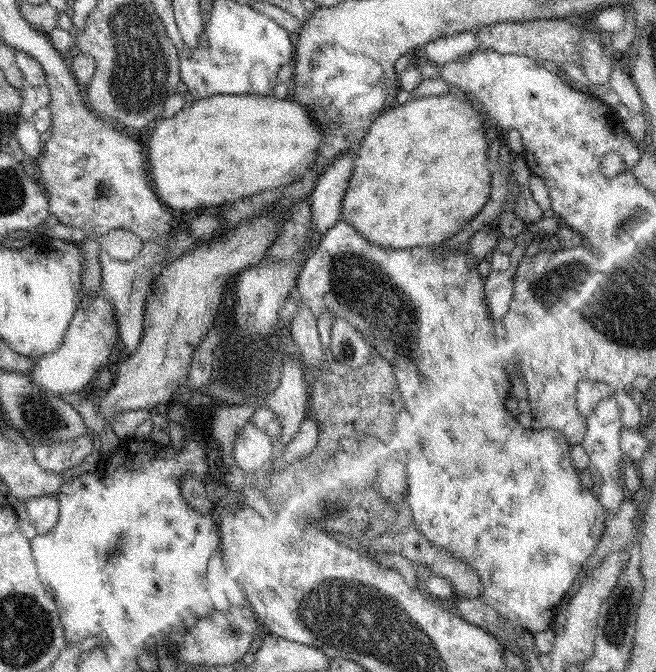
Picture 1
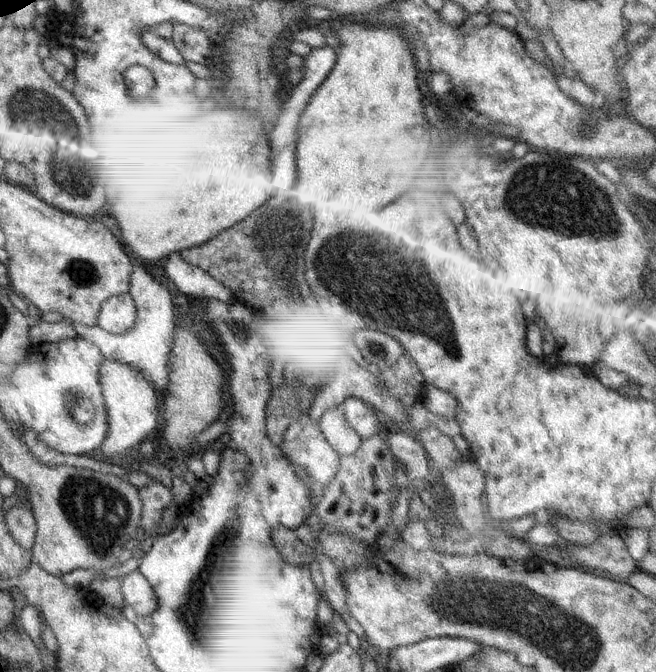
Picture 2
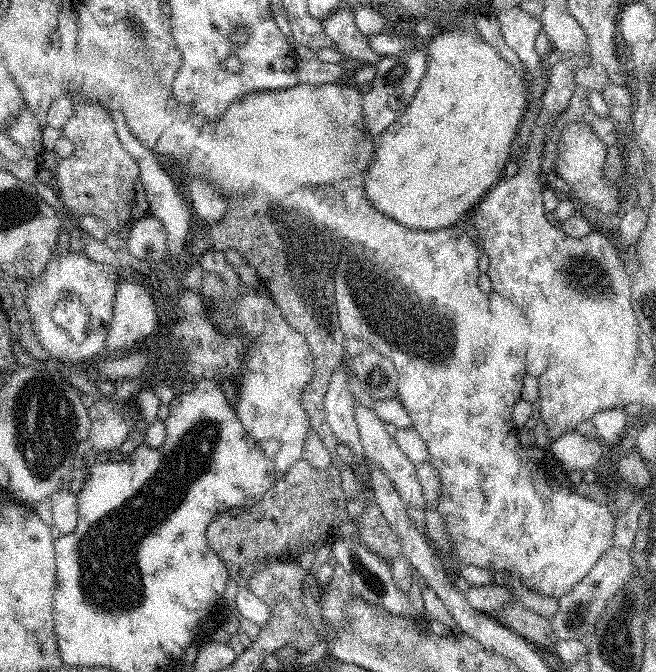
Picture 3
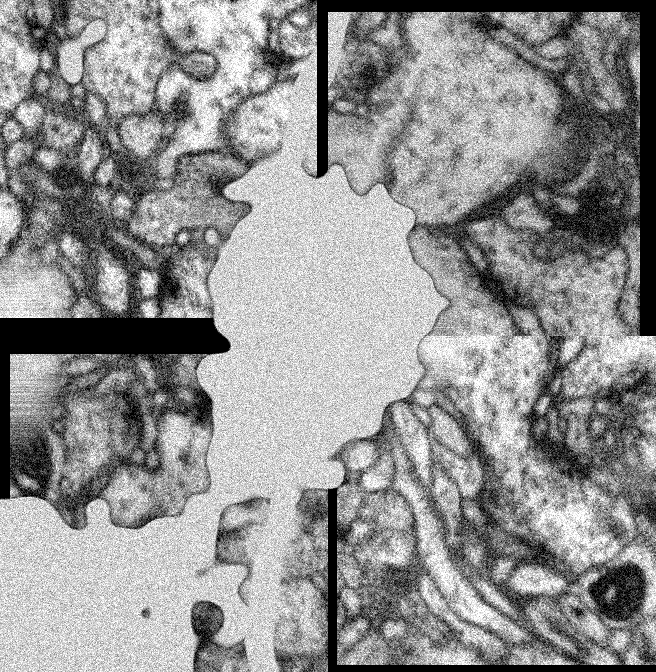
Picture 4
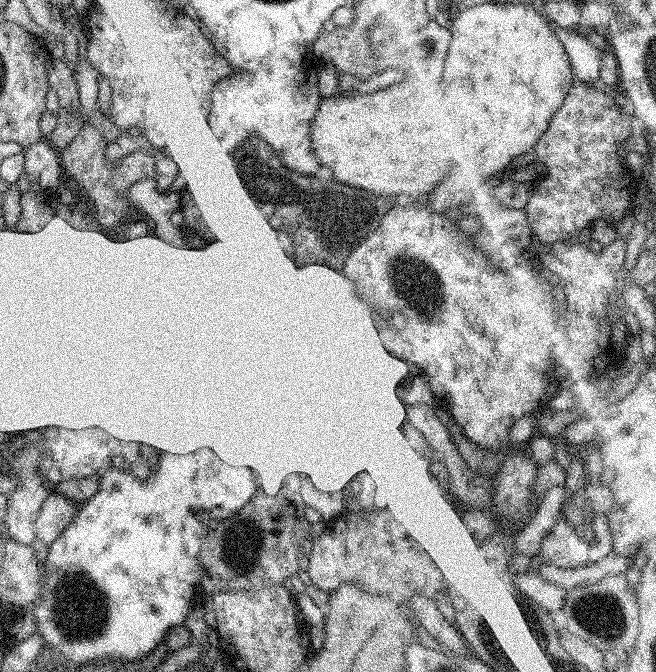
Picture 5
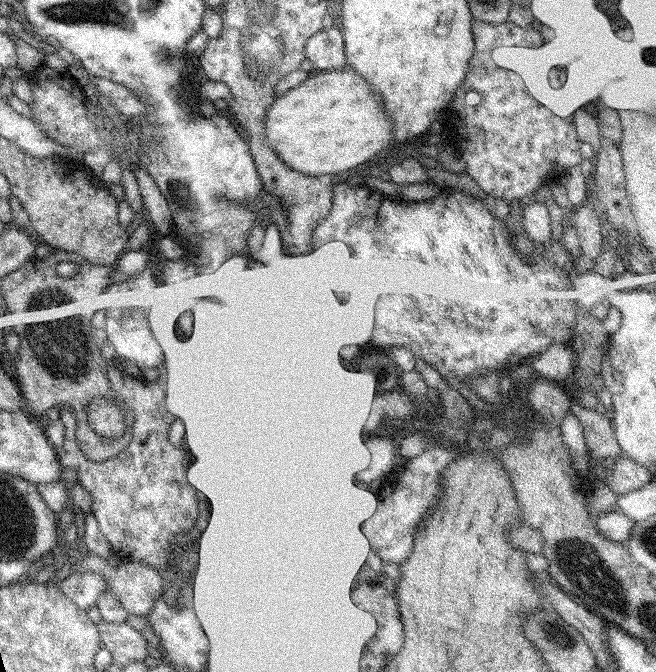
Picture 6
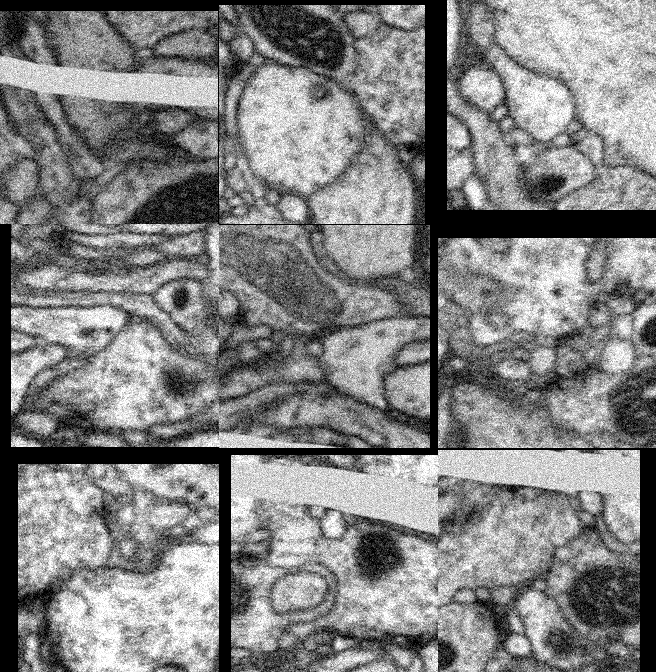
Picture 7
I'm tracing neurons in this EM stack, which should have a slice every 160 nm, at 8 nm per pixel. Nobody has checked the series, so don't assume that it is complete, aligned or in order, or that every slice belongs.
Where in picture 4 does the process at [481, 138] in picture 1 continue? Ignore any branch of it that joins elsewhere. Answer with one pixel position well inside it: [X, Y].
[486, 111]

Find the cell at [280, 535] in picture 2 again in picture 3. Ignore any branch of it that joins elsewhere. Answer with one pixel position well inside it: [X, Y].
[307, 507]

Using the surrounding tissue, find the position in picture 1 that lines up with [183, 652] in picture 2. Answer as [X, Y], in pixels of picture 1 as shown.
[70, 581]

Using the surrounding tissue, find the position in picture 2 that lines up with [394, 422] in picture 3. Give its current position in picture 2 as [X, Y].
[419, 395]

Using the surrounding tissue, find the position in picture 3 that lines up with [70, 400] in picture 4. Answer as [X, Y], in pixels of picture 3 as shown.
[91, 381]

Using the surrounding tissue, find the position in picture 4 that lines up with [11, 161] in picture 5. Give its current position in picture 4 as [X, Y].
[1, 130]

